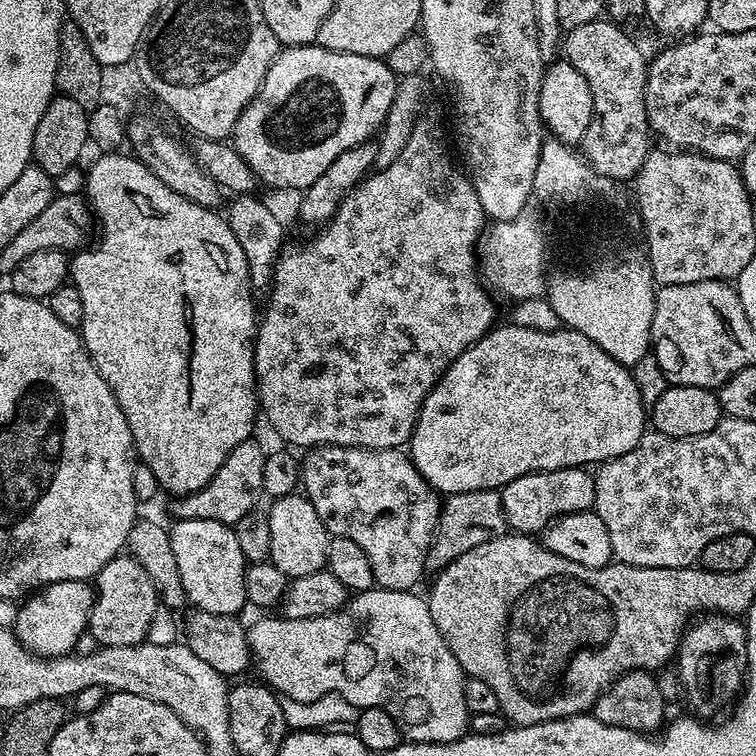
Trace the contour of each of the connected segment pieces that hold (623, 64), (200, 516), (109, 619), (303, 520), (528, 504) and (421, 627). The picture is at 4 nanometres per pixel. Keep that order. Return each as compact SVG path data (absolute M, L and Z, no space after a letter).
M601 18L594 22L585 22L583 26L574 26L567 29L562 36L562 56L586 78L590 86L590 94L594 98L594 110L590 118L590 126L586 126L586 134L578 145L588 165L600 176L605 176L610 182L616 180L631 181L640 172L640 167L648 157L650 145L648 136L648 115L646 114L646 102L644 91L646 90L646 78L648 77L649 61L644 60L644 52L623 32L619 23L608 18Z
M256 438L238 442L238 446L234 446L234 450L230 450L226 462L222 462L222 466L218 466L218 474L214 474L214 478L210 478L210 482L205 488L171 501L171 519L173 521L213 520L235 526L238 518L253 512L259 505L256 503L264 496L262 466L266 466L266 448L263 448Z
M131 554L115 556L94 578L94 595L92 598L92 613L88 619L87 631L96 639L97 645L134 646L143 644L147 638L150 618L154 615L158 597L154 590L154 582L138 566Z
M283 496L272 500L270 506L272 508L267 509L270 522L270 563L278 566L278 570L282 570L282 574L289 578L325 571L330 533L326 530L322 518L318 518L318 510L314 510L307 496Z
M587 467L531 472L499 489L505 525L516 534L540 534L566 514L587 512L596 503L596 478Z
M373 586L369 592L355 593L343 608L322 617L298 618L297 620L278 618L278 620L256 620L252 625L249 623L246 628L248 649L252 651L254 668L260 671L259 679L280 696L289 696L305 704L314 702L316 699L322 698L324 694L330 694L331 691L336 691L340 692L342 697L346 698L348 702L352 702L358 709L381 708L386 710L386 714L390 714L390 718L394 718L394 722L400 727L401 737L414 744L449 744L455 740L461 740L470 728L470 713L464 701L466 677L464 671L458 666L458 658L454 658L454 654L450 650L450 646L446 646L442 634L438 634L438 626L434 626L434 618L430 618L427 599L423 595L415 596L416 594L412 590L399 592Z

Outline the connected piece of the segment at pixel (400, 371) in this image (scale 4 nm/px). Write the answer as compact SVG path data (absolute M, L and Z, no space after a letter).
M420 119L410 134L402 154L390 166L373 171L364 177L345 196L332 219L319 229L313 240L305 244L289 243L276 260L273 280L267 293L268 309L263 309L258 320L254 341L254 366L256 367L256 394L258 408L268 419L268 424L293 449L307 450L322 444L337 444L351 448L399 448L411 441L412 431L426 394L442 378L442 374L471 344L478 343L491 332L496 320L496 304L491 292L478 275L478 245L486 231L486 217L482 202L478 202L478 190L459 167L452 165L448 153L450 140L444 137L444 128L436 120Z

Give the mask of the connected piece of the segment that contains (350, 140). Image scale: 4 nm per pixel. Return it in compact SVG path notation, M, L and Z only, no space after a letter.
M317 43L285 47L274 58L270 70L266 70L266 78L262 82L258 94L242 110L242 114L236 123L236 128L231 134L230 143L232 147L238 150L240 157L248 163L250 170L254 170L257 181L261 185L269 184L272 188L297 188L297 190L309 188L334 162L334 158L338 158L338 154L343 154L354 146L371 141L379 133L380 129L384 127L384 120L390 114L390 106L394 102L397 79L397 75L388 68L385 61L375 56L326 50Z

